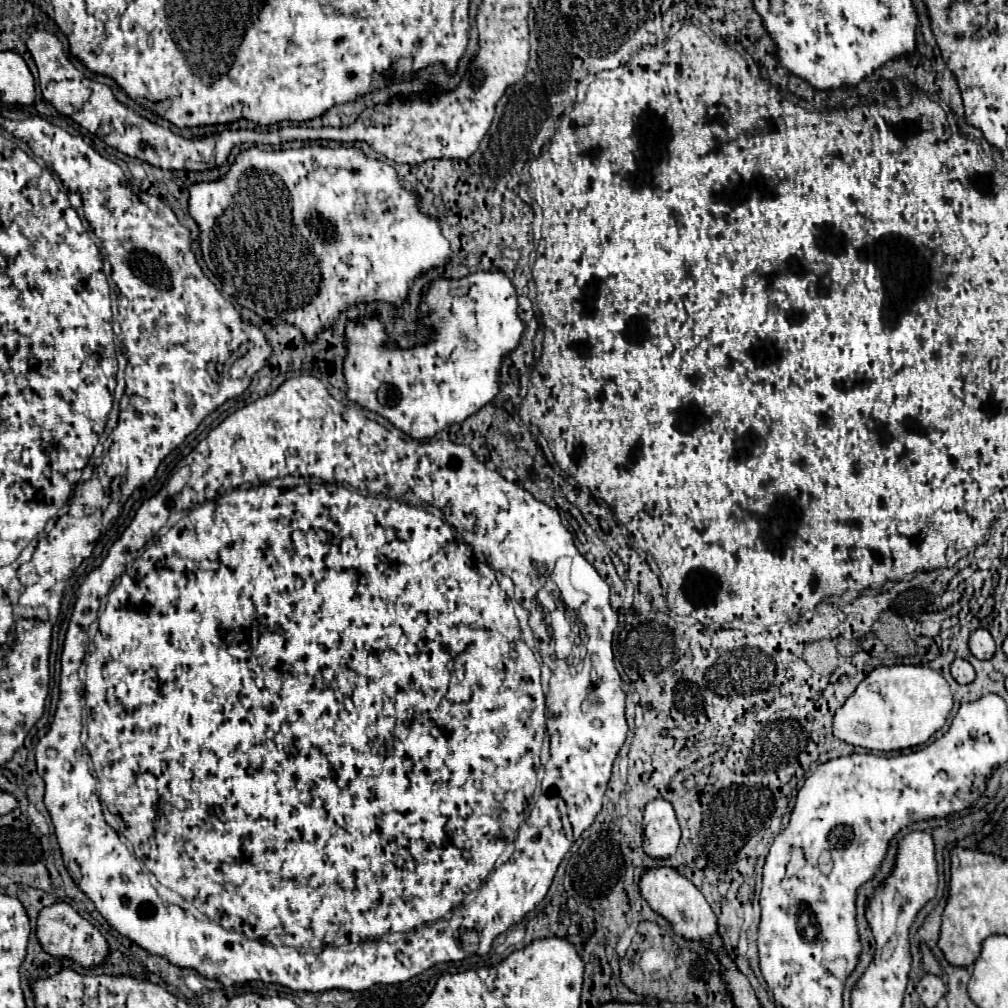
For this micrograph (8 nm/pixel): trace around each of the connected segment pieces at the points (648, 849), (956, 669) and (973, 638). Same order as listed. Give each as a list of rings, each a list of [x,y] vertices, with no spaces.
[[[654,799],[644,811],[642,849],[652,859],[668,859],[676,853],[680,841],[680,827],[674,809],[664,799]]]
[[[956,659],[952,663],[952,677],[964,685],[964,683],[972,683],[974,681],[974,667],[966,661],[966,659]]]
[[[976,629],[970,635],[970,651],[976,659],[990,659],[994,653],[994,639],[986,629]]]

